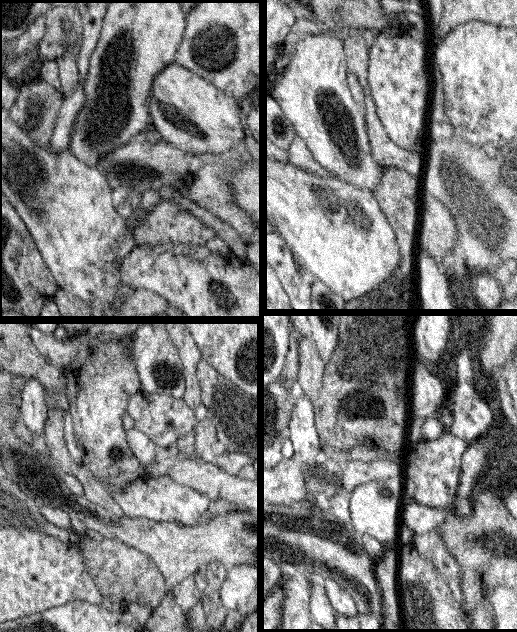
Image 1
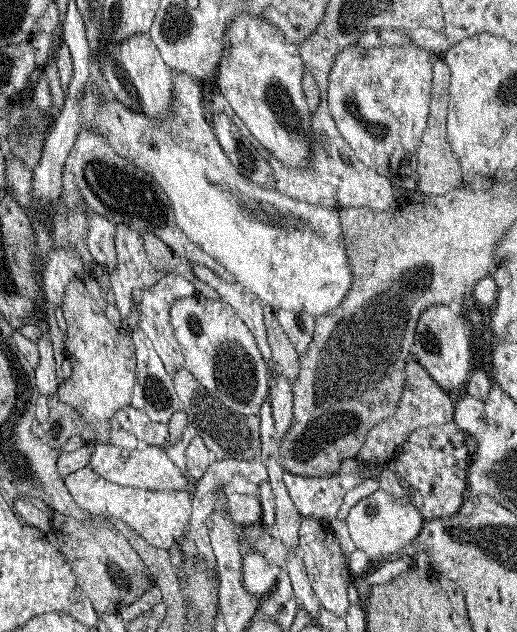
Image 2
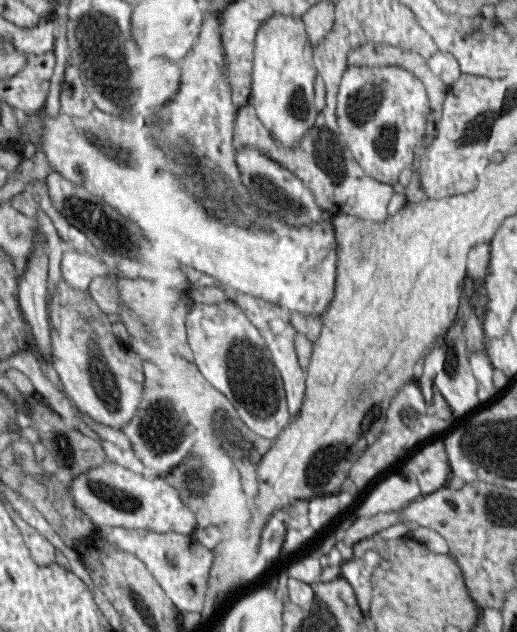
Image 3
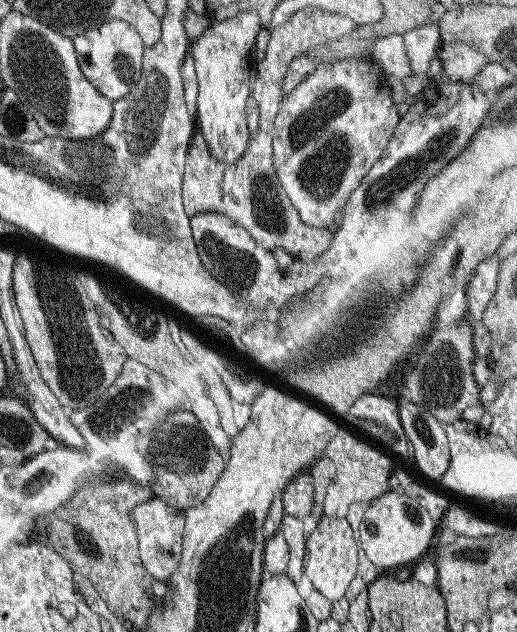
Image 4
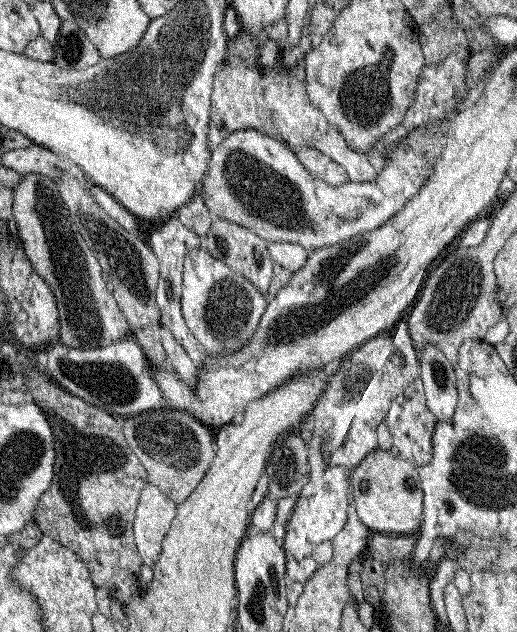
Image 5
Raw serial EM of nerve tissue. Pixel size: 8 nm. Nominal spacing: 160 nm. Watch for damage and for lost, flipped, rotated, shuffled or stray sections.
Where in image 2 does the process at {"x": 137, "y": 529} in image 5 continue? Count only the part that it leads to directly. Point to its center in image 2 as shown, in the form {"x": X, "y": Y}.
{"x": 161, "y": 515}

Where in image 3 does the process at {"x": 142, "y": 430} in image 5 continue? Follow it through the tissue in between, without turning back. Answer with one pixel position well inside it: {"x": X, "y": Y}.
{"x": 204, "y": 490}

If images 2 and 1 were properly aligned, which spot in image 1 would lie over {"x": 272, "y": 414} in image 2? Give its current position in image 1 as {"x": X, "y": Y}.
{"x": 284, "y": 385}

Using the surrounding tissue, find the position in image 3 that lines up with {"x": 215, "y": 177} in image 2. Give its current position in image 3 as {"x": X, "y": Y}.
{"x": 226, "y": 202}

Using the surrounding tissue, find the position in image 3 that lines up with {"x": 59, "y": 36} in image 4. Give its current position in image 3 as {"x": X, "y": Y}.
{"x": 116, "y": 0}

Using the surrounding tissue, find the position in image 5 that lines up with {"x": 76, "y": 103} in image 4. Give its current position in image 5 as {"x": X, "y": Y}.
{"x": 124, "y": 31}

